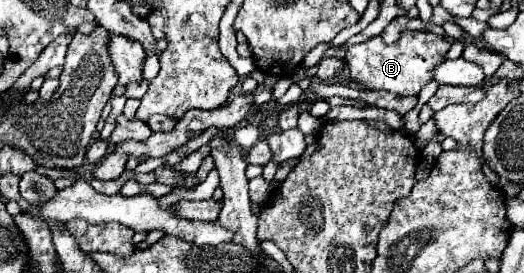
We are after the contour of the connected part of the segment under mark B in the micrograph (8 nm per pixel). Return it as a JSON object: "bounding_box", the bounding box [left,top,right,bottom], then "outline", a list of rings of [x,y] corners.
{"bounding_box":[345,31,451,95],"outline":[[[403,31],[401,39],[393,45],[385,45],[379,37],[373,37],[359,45],[349,47],[345,61],[351,79],[365,83],[369,89],[387,89],[397,95],[417,95],[433,79],[431,69],[445,59],[449,47],[451,43],[441,39],[439,35],[421,31]]]}

